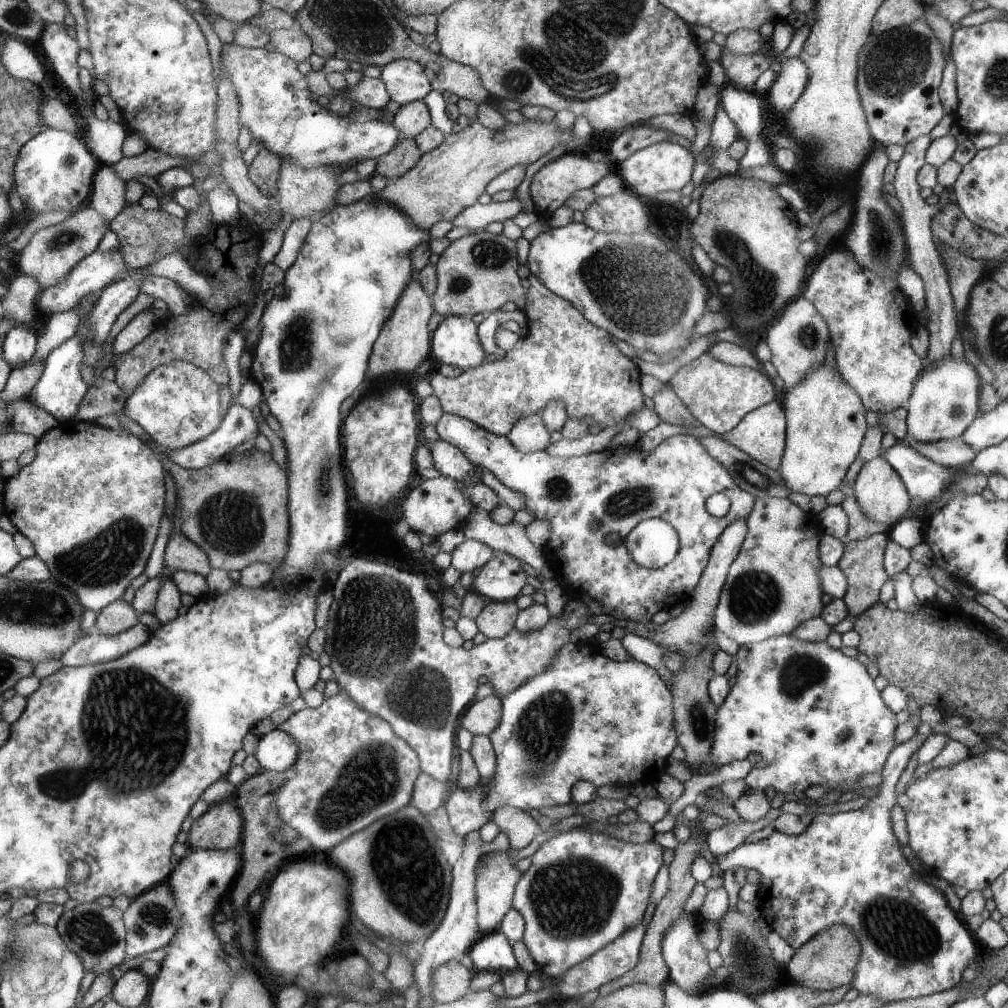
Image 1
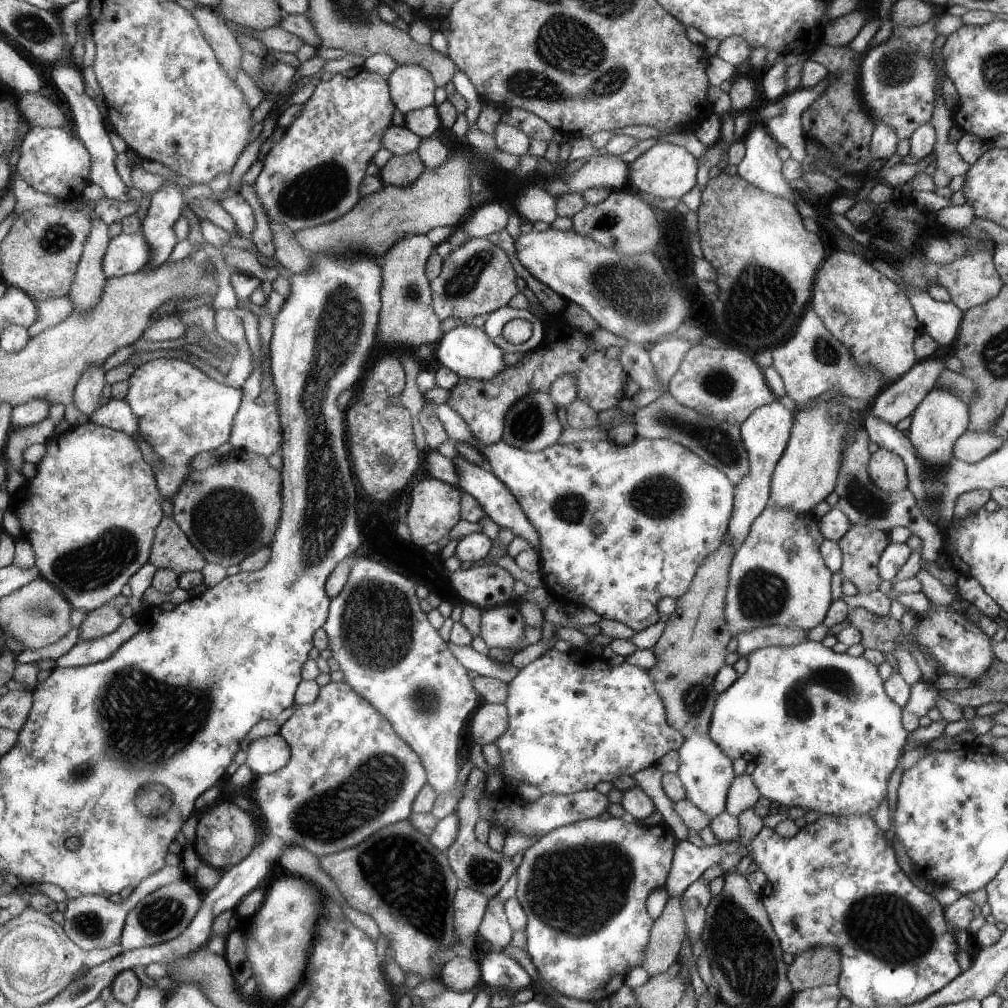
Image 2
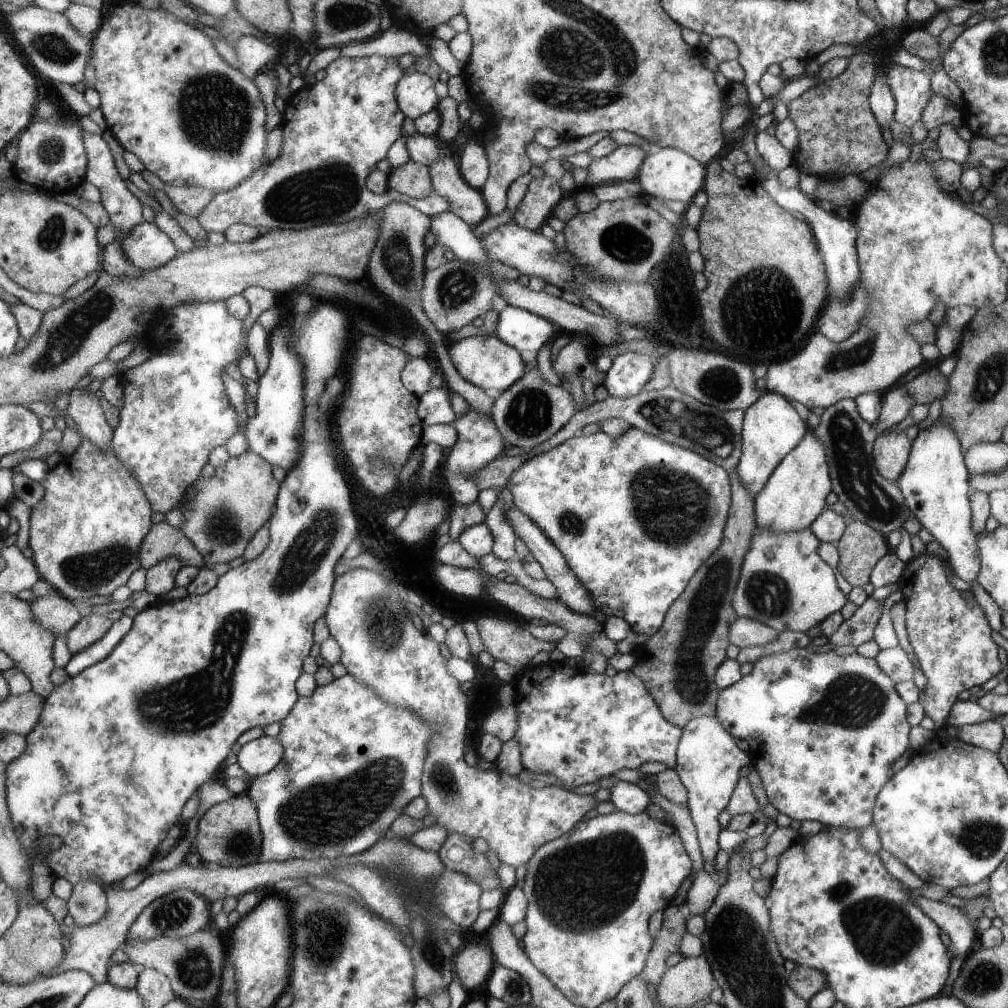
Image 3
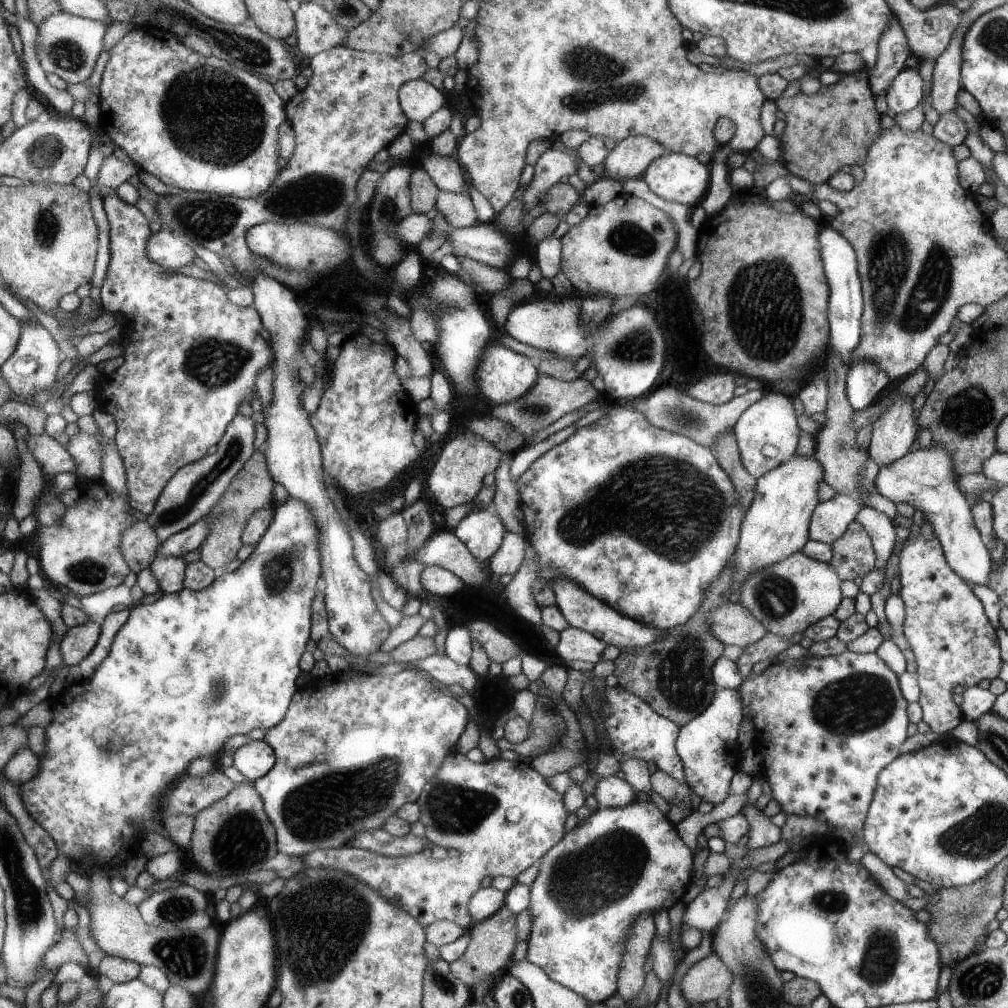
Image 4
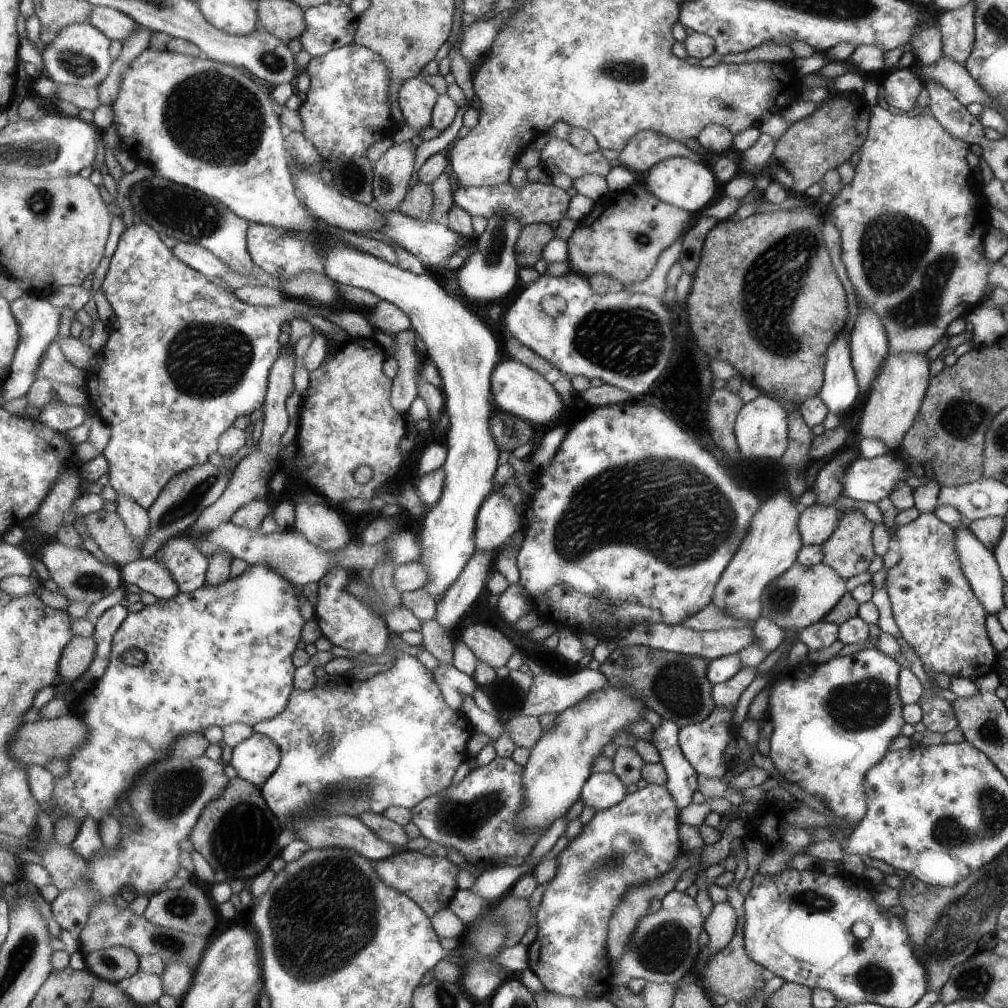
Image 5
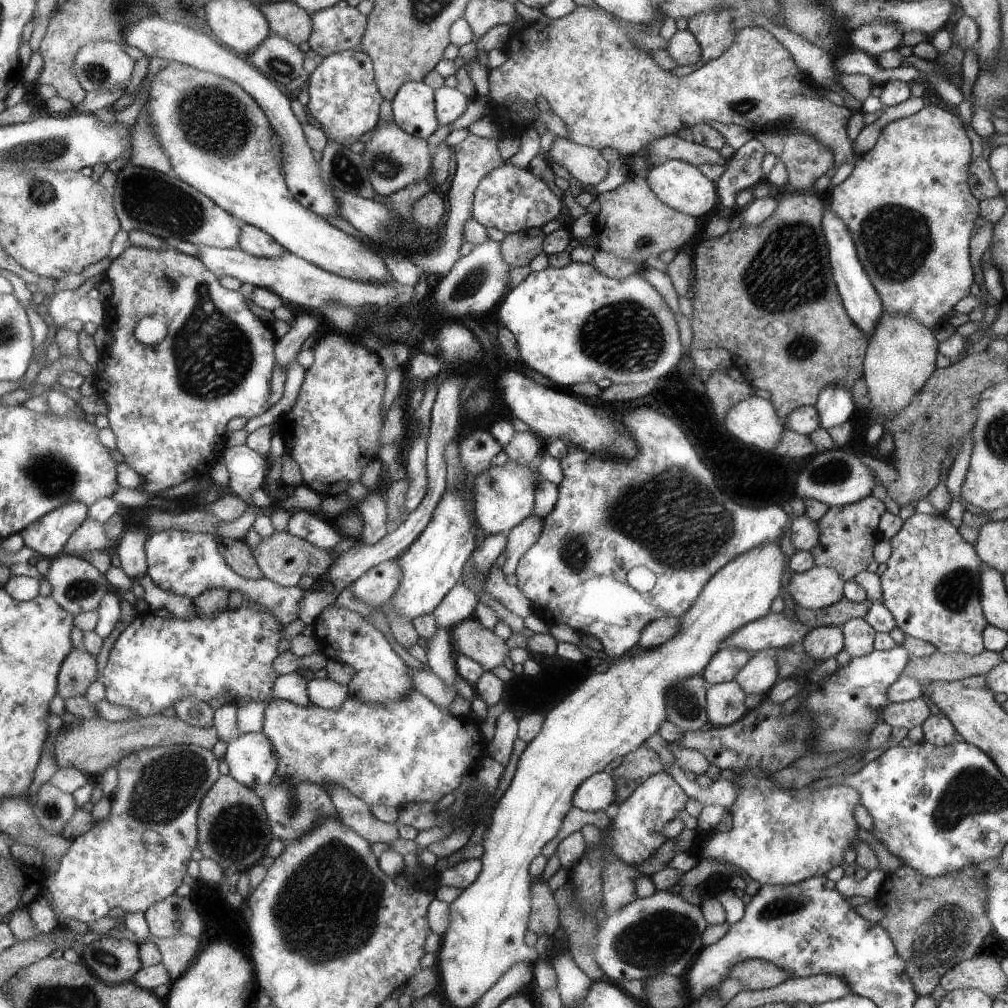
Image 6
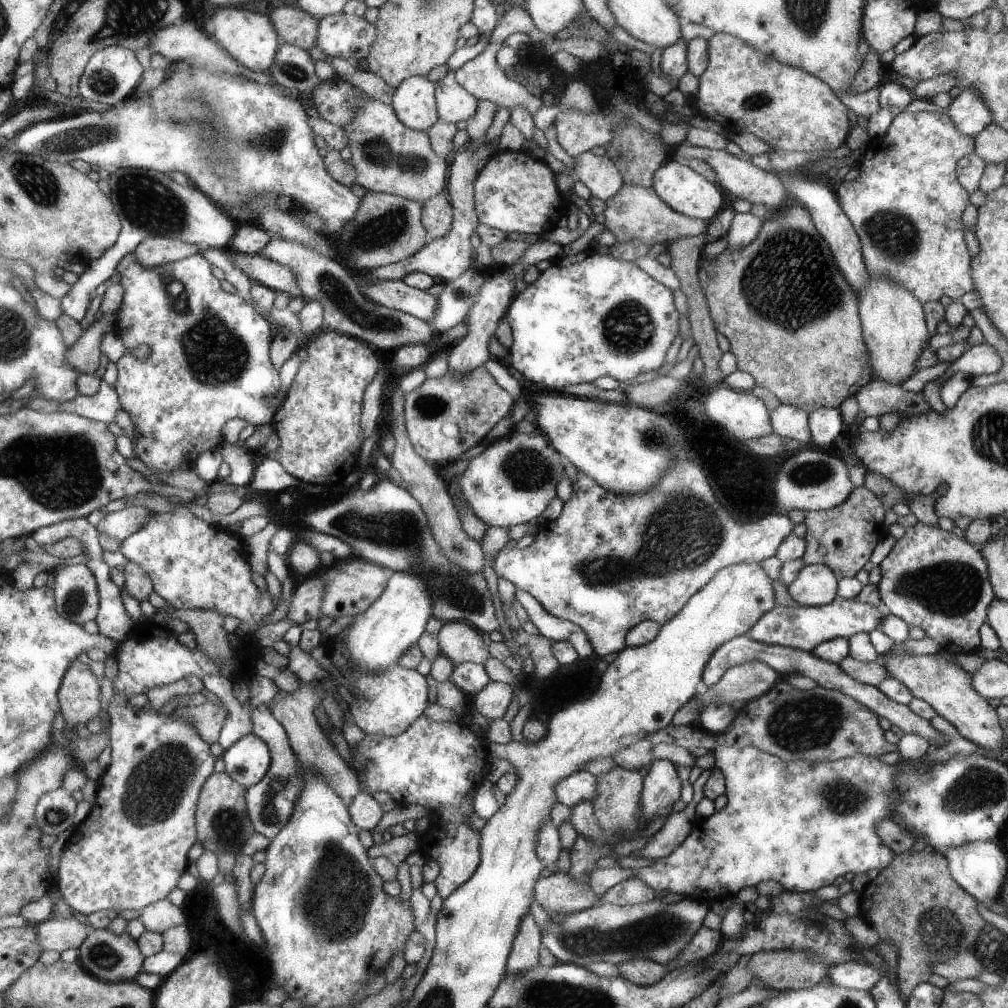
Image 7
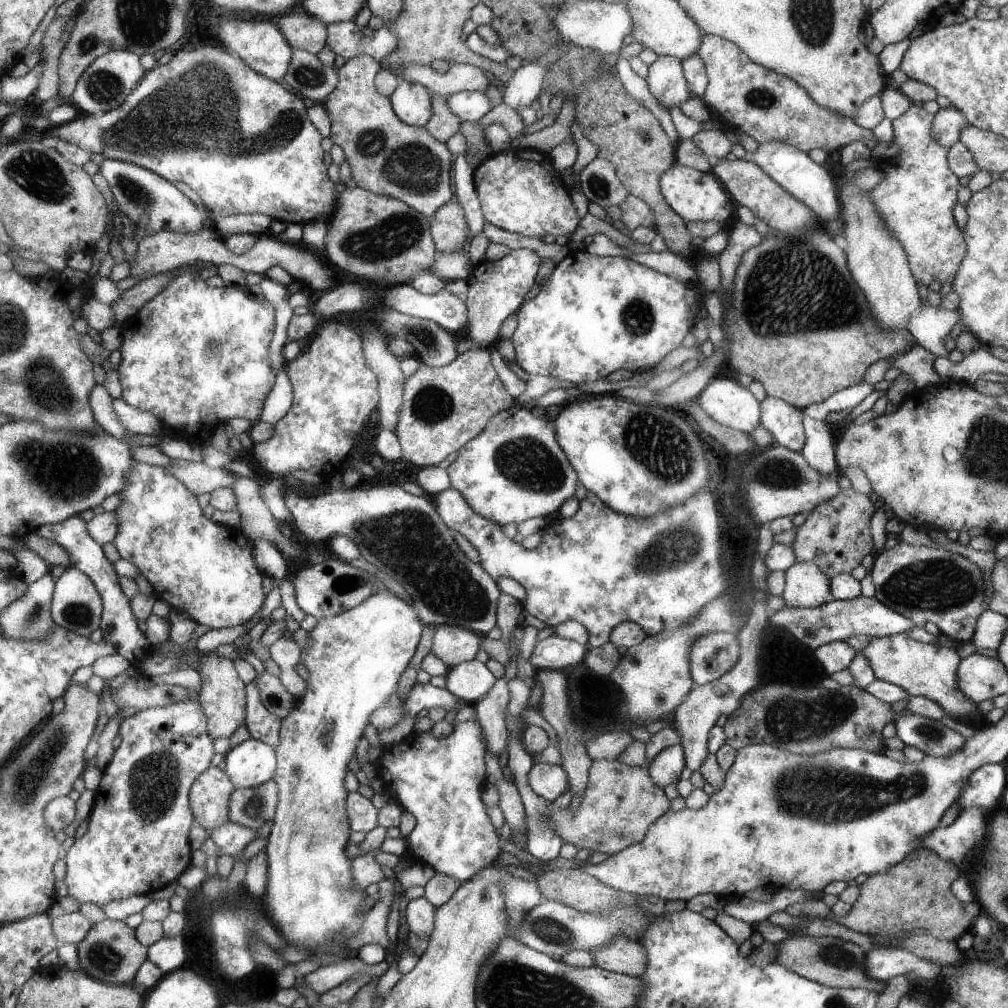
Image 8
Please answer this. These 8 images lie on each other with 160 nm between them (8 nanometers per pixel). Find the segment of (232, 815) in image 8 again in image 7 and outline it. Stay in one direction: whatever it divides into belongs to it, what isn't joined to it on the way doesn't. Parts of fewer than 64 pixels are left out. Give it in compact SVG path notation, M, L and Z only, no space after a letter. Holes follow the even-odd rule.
M257 674L252 676L251 682L247 684L251 698L249 702L254 710L252 716L254 729L252 733L268 742L269 748L272 750L272 767L260 783L247 789L246 803L248 814L253 821L256 832L273 840L285 828L296 809L296 802L299 800L304 787L302 781L304 780L303 771L305 768L300 763L292 747L288 730L268 710L270 702L277 698L281 690L275 685L273 679Z

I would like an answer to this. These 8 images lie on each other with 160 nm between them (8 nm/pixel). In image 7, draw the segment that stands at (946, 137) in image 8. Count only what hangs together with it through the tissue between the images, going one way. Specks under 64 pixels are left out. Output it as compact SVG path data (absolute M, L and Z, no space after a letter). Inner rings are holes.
M961 89L949 104L947 112L957 130L970 137L974 137L992 121L990 110L971 89Z

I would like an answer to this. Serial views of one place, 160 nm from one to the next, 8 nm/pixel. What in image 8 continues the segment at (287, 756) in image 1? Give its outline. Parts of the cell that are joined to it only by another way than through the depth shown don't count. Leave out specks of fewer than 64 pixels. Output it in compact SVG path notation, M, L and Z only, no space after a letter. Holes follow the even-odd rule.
M249 737L225 756L226 771L237 789L257 788L273 780L278 767L274 746Z

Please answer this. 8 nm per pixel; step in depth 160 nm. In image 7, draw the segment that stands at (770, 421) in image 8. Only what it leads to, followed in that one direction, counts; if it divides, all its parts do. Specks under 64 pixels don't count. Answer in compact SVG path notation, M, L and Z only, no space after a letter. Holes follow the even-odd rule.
M779 404L769 411L769 418L776 435L804 442L802 446L809 447L807 444L811 442L811 431L808 427L808 412L793 405Z

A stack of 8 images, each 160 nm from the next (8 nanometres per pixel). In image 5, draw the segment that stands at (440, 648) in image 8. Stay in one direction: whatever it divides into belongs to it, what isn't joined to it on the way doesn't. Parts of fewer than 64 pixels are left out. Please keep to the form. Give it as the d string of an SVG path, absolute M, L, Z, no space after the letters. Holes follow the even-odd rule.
M478 623L468 624L461 634L461 640L477 661L483 661L493 668L505 665L513 654L513 644L501 632Z

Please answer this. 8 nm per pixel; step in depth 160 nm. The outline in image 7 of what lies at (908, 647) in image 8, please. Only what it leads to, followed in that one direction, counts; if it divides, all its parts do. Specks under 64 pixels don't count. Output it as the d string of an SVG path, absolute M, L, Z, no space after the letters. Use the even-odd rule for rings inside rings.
M941 649L932 655L911 655L910 653L896 653L893 655L887 652L887 654L877 657L874 661L885 668L890 674L889 678L902 682L915 698L928 702L937 715L945 718L947 722L950 722L956 728L959 736L969 739L984 751L997 752L1004 741L1005 730L1000 726L1000 719L997 716L996 708L991 707L987 703L986 698L977 694L972 685L972 677L954 663L952 656L949 652Z

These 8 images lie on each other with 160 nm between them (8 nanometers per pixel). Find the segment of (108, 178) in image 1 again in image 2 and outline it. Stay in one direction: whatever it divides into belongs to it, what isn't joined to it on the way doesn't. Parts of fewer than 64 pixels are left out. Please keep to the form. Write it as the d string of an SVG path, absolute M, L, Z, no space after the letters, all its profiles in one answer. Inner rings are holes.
M97 212L93 213L92 233L85 245L84 257L68 294L75 303L75 309L96 307L104 293L108 278L104 273L104 258L110 240L109 225ZM92 364L85 369L74 390L73 405L87 418L99 408L99 398L105 388L105 370L103 365Z

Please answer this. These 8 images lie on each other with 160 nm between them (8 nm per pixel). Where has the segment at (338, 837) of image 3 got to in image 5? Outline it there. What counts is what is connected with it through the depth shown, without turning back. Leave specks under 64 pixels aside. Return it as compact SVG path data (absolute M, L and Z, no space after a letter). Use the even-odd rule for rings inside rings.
M399 654L394 667L388 671L373 675L366 681L353 679L353 677L343 675L334 688L313 687L309 690L293 689L288 707L278 714L274 719L261 721L253 728L257 733L270 736L279 746L282 759L271 778L262 786L262 793L268 802L269 808L280 818L283 826L288 827L294 822L296 817L316 817L317 815L347 815L348 817L360 817L363 813L383 813L391 807L407 807L412 809L422 800L429 796L441 792L449 786L449 780L459 766L459 762L466 760L461 752L453 752L455 748L465 748L465 742L469 738L469 724L465 718L461 718L459 712L451 710L445 702L443 696L439 694L434 672L425 668L421 664L419 656L409 656L409 654Z

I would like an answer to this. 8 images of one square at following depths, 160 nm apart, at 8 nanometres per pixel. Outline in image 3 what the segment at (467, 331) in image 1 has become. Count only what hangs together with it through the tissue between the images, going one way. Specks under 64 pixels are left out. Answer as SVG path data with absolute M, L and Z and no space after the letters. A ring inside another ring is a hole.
M495 334L473 335L455 341L450 345L448 353L455 370L469 384L483 390L487 390L487 388L505 390L524 374L524 362L521 360L518 350L505 344Z

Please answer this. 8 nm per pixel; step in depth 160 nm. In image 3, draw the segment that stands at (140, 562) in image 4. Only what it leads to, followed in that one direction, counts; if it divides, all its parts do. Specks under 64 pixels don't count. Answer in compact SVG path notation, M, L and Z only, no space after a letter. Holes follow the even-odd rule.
M169 521L155 523L141 545L141 564L146 569L169 557L179 557L184 566L207 566L205 557L193 541Z

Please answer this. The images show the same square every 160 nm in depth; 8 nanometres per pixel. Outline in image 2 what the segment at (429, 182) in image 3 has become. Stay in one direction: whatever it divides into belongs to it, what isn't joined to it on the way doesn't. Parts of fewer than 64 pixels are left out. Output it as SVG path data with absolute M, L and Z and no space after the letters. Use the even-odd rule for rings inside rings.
M417 151L406 155L393 155L392 159L381 168L381 174L385 185L398 187L410 185L415 182L427 168L424 160Z

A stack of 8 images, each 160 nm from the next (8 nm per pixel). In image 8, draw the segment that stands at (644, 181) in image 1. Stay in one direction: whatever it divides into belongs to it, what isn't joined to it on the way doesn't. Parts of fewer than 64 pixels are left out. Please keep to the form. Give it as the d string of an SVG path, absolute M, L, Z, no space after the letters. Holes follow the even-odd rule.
M672 165L665 170L660 178L661 195L665 196L665 202L676 212L686 224L689 222L723 222L733 212L733 202L723 192L719 179L715 180L713 173L700 172L682 165Z

